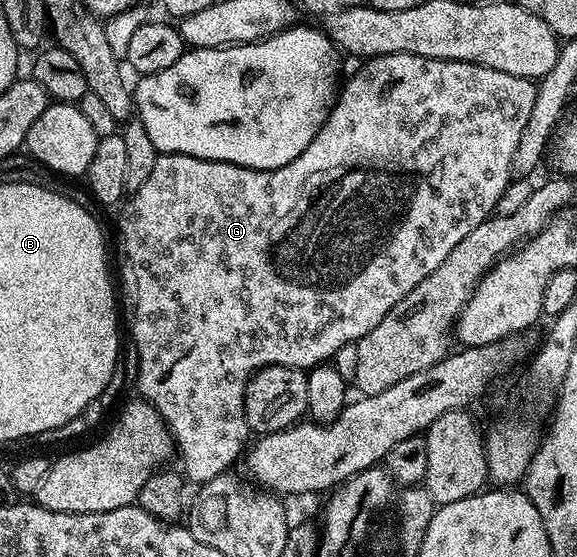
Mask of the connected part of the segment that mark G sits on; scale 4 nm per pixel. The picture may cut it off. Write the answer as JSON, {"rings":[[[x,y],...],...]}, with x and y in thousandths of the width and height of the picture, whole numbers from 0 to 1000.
{"rings":[[[700,93],[695,97],[645,101],[631,115],[636,117],[617,136],[608,136],[603,144],[600,138],[598,149],[586,167],[581,189],[574,192],[570,212],[556,226],[549,248],[542,248],[542,255],[536,255],[536,262],[529,262],[529,269],[522,276],[515,276],[515,284],[508,284],[508,291],[473,305],[438,305],[437,302],[411,298],[397,291],[350,287],[333,280],[279,276],[272,284],[272,298],[265,298],[265,307],[258,311],[258,320],[251,320],[251,327],[244,327],[241,339],[225,346],[211,368],[211,373],[215,373],[213,382],[206,388],[206,417],[213,422],[213,452],[220,458],[222,470],[227,472],[229,492],[234,494],[234,569],[227,575],[227,610],[234,616],[236,636],[241,637],[239,709],[246,716],[256,718],[282,745],[282,756],[289,759],[289,767],[296,770],[296,781],[303,786],[308,817],[312,820],[317,817],[315,853],[329,867],[333,862],[338,873],[355,871],[369,858],[388,853],[399,842],[393,838],[414,817],[414,824],[423,817],[425,806],[432,797],[428,781],[437,781],[438,776],[437,768],[428,763],[425,700],[428,698],[430,686],[433,686],[444,668],[451,668],[459,657],[508,657],[510,661],[537,664],[546,655],[579,643],[584,628],[591,628],[591,621],[615,618],[627,603],[640,600],[640,592],[646,592],[646,585],[653,585],[653,578],[660,578],[660,571],[667,571],[667,564],[674,564],[674,557],[681,557],[681,549],[688,549],[688,542],[695,542],[695,535],[702,535],[702,528],[709,528],[709,521],[716,521],[716,513],[723,513],[723,506],[730,506],[735,499],[744,499],[744,492],[750,492],[750,485],[757,485],[757,478],[764,478],[764,470],[771,470],[771,463],[778,463],[785,442],[792,442],[792,434],[799,434],[799,427],[813,422],[825,406],[834,406],[834,399],[841,399],[846,388],[858,381],[858,372],[868,355],[868,348],[875,348],[879,332],[887,325],[886,300],[889,298],[889,284],[896,276],[896,262],[903,257],[903,241],[910,241],[910,226],[917,226],[917,208],[924,205],[924,190],[927,189],[931,158],[922,145],[910,142],[906,136],[875,133],[868,126],[854,126],[847,118],[834,118],[820,111],[737,104],[735,101],[702,97]]]}

